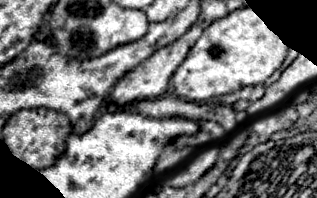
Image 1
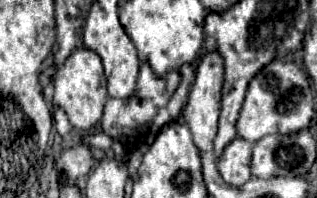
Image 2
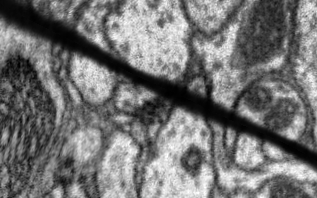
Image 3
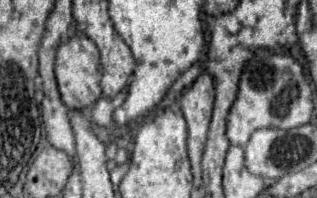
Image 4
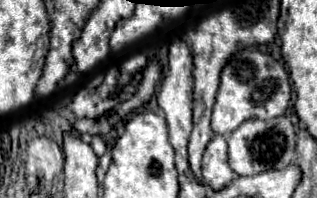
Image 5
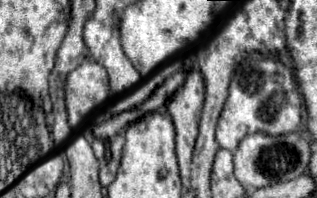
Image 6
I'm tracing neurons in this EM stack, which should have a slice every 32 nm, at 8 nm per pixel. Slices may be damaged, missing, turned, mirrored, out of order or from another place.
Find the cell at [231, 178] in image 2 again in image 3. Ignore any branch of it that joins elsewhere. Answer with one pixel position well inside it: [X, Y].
[247, 152]

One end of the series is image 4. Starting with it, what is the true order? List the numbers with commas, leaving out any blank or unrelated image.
4, 6, 1, 5, 3, 2

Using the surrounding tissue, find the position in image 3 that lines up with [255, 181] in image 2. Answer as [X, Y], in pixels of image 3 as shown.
[267, 163]

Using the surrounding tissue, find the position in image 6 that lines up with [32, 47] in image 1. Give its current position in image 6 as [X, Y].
[281, 39]

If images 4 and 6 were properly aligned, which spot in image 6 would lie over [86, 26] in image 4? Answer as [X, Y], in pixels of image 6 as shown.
[96, 49]

